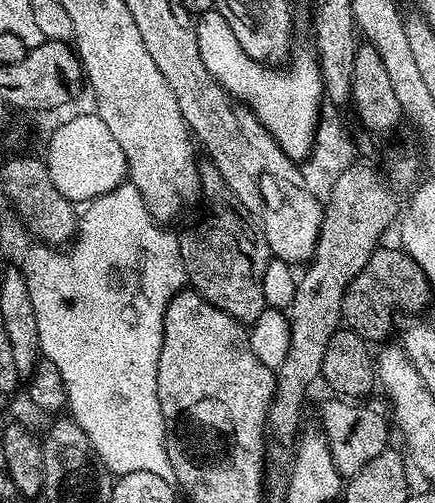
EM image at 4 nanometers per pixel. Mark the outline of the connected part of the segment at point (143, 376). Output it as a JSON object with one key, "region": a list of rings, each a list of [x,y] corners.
{"region":[[[125,183],[114,187],[114,191],[110,191],[106,195],[96,197],[87,206],[88,209],[85,213],[79,214],[76,223],[76,236],[71,242],[70,247],[65,248],[61,251],[59,248],[46,245],[43,243],[32,243],[32,246],[24,253],[24,265],[22,264],[22,272],[26,279],[26,287],[30,287],[30,299],[34,299],[34,319],[38,319],[38,339],[40,340],[40,351],[43,360],[48,361],[58,371],[58,375],[62,379],[64,384],[64,395],[66,398],[66,409],[70,414],[73,421],[78,423],[78,427],[82,427],[82,431],[86,431],[86,435],[90,439],[90,443],[94,447],[94,451],[99,455],[101,463],[108,469],[108,472],[113,475],[121,475],[126,472],[132,471],[150,471],[151,474],[158,475],[159,478],[164,479],[168,482],[175,482],[176,476],[174,475],[174,467],[170,467],[170,459],[166,455],[166,443],[164,442],[164,420],[162,419],[162,411],[158,407],[158,355],[162,351],[162,339],[164,338],[164,312],[166,307],[170,303],[170,299],[175,293],[181,292],[185,288],[188,276],[184,270],[184,264],[182,263],[182,251],[180,250],[180,239],[179,236],[174,232],[171,233],[171,228],[165,227],[161,222],[154,220],[150,215],[150,211],[146,207],[146,203],[142,199],[142,195],[138,191],[138,187],[134,187],[130,183]]]}

